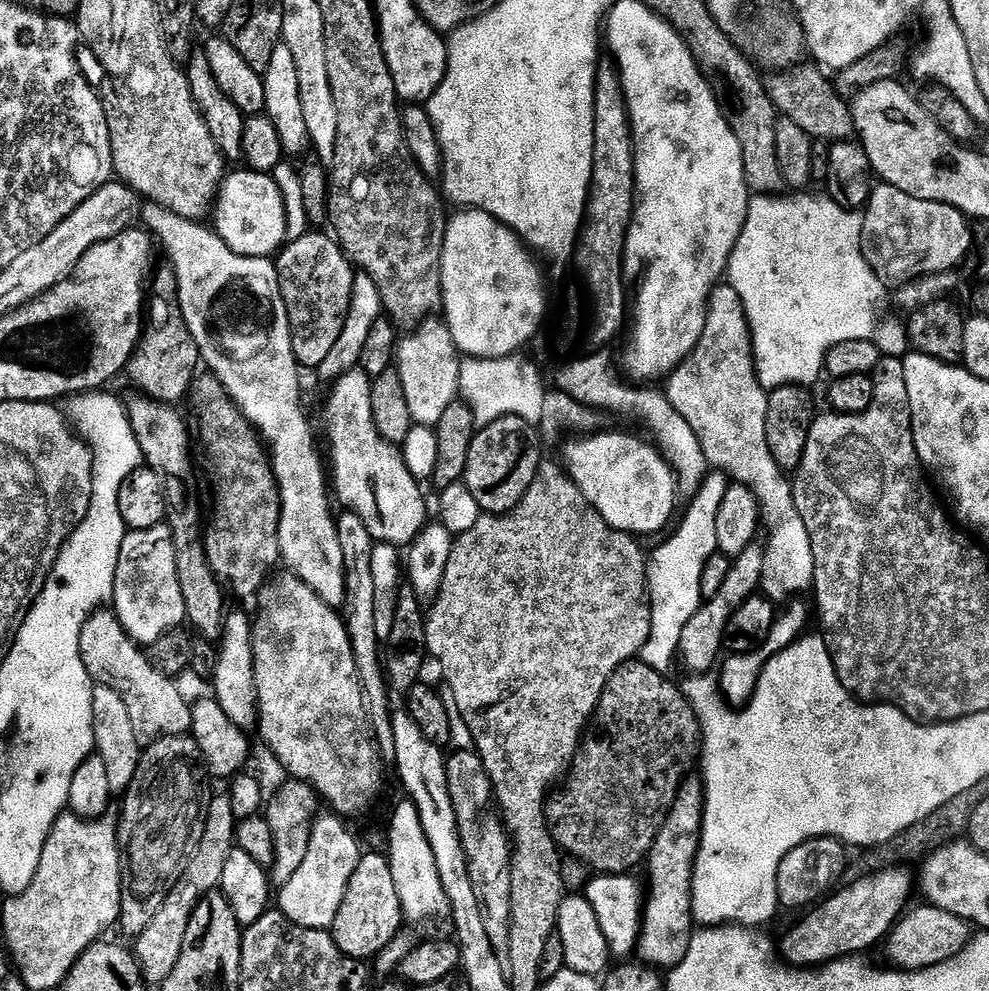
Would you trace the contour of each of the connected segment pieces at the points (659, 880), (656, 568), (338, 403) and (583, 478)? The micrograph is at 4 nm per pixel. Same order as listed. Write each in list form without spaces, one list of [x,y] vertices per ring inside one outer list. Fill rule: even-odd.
[[[687,777],[678,787],[646,857],[650,892],[645,895],[637,936],[637,959],[652,968],[671,970],[685,958],[694,931],[692,874],[703,824],[703,781]]]
[[[710,474],[706,482],[701,486],[696,496],[693,498],[678,530],[674,536],[666,543],[664,543],[648,560],[648,596],[650,599],[651,612],[651,632],[648,636],[647,643],[641,652],[640,658],[644,664],[650,665],[658,673],[663,673],[666,666],[670,665],[674,652],[681,647],[681,634],[684,626],[688,624],[689,620],[699,611],[703,605],[703,598],[701,596],[701,580],[704,568],[719,551],[716,538],[716,517],[718,517],[718,510],[724,500],[725,492],[727,490],[727,483],[724,483],[717,475]]]
[[[357,366],[341,376],[331,385],[332,397],[328,400],[328,440],[332,443],[332,470],[330,466],[330,476],[334,481],[336,479],[336,492],[334,488],[334,496],[337,500],[340,499],[341,509],[347,510],[357,516],[362,522],[362,526],[365,528],[367,535],[371,537],[373,541],[376,540],[380,544],[404,544],[403,546],[411,545],[412,541],[416,539],[416,536],[423,530],[423,528],[429,523],[430,517],[428,517],[428,508],[424,505],[424,496],[420,493],[417,477],[410,474],[410,470],[406,466],[404,461],[403,451],[393,441],[384,440],[380,436],[380,432],[376,429],[376,423],[374,422],[374,410],[372,409],[371,402],[371,386],[373,377],[363,372],[363,367]]]
[[[620,431],[601,432],[577,439],[577,444],[568,452],[566,471],[587,498],[588,505],[611,528],[637,537],[647,532],[660,532],[672,520],[677,479],[672,478],[673,469],[651,443],[643,444]]]

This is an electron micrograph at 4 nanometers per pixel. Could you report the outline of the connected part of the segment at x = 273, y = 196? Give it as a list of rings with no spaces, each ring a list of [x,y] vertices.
[[[229,171],[220,185],[218,203],[214,208],[215,231],[228,247],[243,256],[263,258],[267,252],[275,253],[288,240],[286,210],[276,181],[267,172]]]

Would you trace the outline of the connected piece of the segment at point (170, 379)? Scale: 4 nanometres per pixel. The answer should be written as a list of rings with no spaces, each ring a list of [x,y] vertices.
[[[176,280],[175,282],[164,282],[164,288],[162,288],[162,314],[156,316],[156,320],[154,318],[142,318],[140,343],[137,344],[136,351],[132,354],[132,359],[128,361],[126,376],[129,376],[140,387],[139,391],[141,393],[147,394],[149,397],[158,398],[164,404],[175,405],[179,396],[180,399],[187,397],[189,388],[198,372],[196,367],[199,369],[201,364],[200,351],[186,326],[184,315],[182,314],[178,282]]]

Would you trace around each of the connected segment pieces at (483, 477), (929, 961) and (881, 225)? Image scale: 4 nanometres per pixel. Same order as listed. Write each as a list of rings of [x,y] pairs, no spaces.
[[[511,415],[498,417],[473,435],[470,450],[466,454],[466,470],[462,482],[474,496],[474,502],[478,502],[481,513],[507,514],[520,505],[520,499],[526,490],[530,490],[542,463],[537,440],[533,425],[521,417]]]
[[[913,907],[907,914],[901,916],[886,937],[888,960],[892,963],[889,965],[905,972],[921,972],[923,968],[954,958],[964,951],[970,939],[969,921],[959,920],[954,914],[941,908],[923,907],[916,909]]]
[[[883,182],[873,187],[872,195],[863,209],[864,225],[862,226],[862,250],[866,262],[874,270],[876,277],[889,289],[899,290],[905,284],[923,280],[930,276],[940,276],[936,264],[938,246],[934,246],[934,236],[930,236],[930,244],[922,242],[918,236],[918,226],[928,224],[928,232],[934,230],[930,220],[938,218],[940,212],[951,210],[951,206],[942,202],[926,202],[922,198],[910,198],[910,194],[902,194],[894,186]]]

